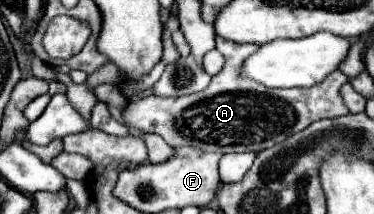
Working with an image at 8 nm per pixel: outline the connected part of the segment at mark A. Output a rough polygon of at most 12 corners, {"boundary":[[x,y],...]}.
{"boundary":[[216,38],[204,92],[148,96],[128,124],[170,146],[260,152],[344,116],[348,78],[266,88],[240,76],[258,44]]}

